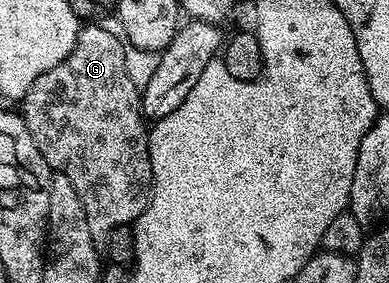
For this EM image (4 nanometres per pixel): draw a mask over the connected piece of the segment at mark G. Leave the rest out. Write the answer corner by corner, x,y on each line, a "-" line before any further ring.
84,26
79,32
73,49
65,57
65,61
61,61
61,65
53,65
53,69
41,73
41,77
37,77
37,81
33,81
33,85
29,85
29,93
25,93
21,100
23,120
37,145
37,149
41,153
41,157
45,157
45,161
50,165
52,172
67,177
69,185
73,185
73,189
77,189
77,197
81,197
81,205
85,209
85,217
89,221
89,233
93,233
96,241
106,240
113,229
134,224
140,213
147,207
149,188
151,186
151,158
147,148
149,127
143,117
141,91
129,79
129,74
125,71
125,53
123,51
125,43
116,32
115,35
111,31
106,31
103,27

